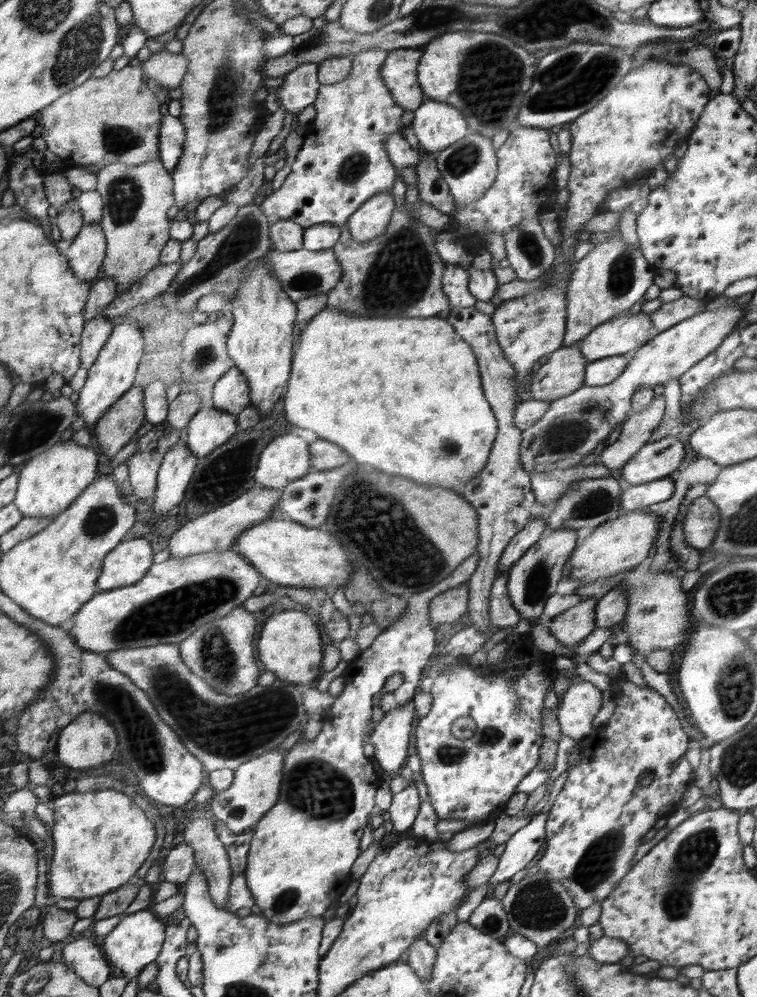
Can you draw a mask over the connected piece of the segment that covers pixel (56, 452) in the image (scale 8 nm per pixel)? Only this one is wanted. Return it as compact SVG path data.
M62 441L36 458L30 460L21 471L16 506L24 516L59 516L83 497L96 478L100 468L100 454L90 446Z

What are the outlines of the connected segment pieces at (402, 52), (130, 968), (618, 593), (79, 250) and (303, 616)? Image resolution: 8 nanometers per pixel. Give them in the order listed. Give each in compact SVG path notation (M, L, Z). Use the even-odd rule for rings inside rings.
M399 48L388 52L383 69L380 70L395 101L409 111L414 111L423 104L424 90L419 84L421 58L421 48Z
M151 908L136 914L124 916L116 928L108 934L104 948L115 971L129 978L139 977L142 970L158 961L167 942L167 924Z
M614 588L598 599L595 606L595 626L612 627L623 620L627 611L627 590Z
M102 223L85 225L67 250L74 272L85 281L96 278L107 261L108 247L107 232Z
M284 609L271 615L265 622L258 638L259 654L266 670L274 672L278 680L311 684L312 680L322 674L322 638L311 613L295 609Z

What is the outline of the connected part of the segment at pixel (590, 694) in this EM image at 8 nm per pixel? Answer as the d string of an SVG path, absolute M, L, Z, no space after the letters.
M578 678L564 692L557 704L557 721L561 733L577 742L588 732L602 708L602 692L592 682Z

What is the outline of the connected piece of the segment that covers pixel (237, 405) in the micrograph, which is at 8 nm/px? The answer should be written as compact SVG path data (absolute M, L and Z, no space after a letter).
M235 366L215 385L213 404L220 410L239 416L251 404L250 394L250 384L244 371Z

